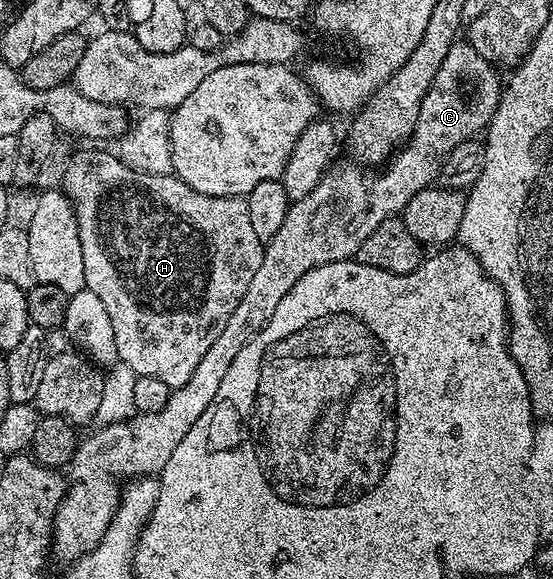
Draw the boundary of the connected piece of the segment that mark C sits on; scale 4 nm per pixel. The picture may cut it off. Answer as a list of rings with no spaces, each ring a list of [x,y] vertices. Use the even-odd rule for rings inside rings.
[[[468,43],[453,44],[419,107],[418,122],[415,123],[407,144],[397,149],[384,167],[376,169],[361,163],[334,164],[331,171],[325,174],[309,195],[290,204],[287,219],[283,219],[283,227],[279,227],[279,231],[275,231],[275,235],[265,245],[263,263],[259,263],[259,271],[255,271],[255,276],[247,286],[243,299],[239,299],[239,307],[231,311],[231,319],[227,319],[227,327],[219,331],[219,339],[211,343],[211,351],[207,351],[207,355],[199,359],[199,367],[195,367],[191,379],[187,379],[187,383],[170,392],[163,411],[137,413],[126,421],[102,425],[96,430],[98,433],[91,434],[86,441],[84,438],[78,444],[73,460],[67,466],[65,498],[59,503],[57,513],[53,517],[51,553],[54,558],[58,557],[61,561],[67,561],[66,563],[74,563],[90,553],[103,539],[103,535],[107,535],[107,527],[121,501],[123,483],[130,479],[160,474],[167,459],[171,459],[175,447],[179,447],[183,435],[187,435],[187,431],[195,427],[195,419],[199,419],[199,415],[207,411],[211,399],[215,399],[215,391],[219,391],[219,383],[223,383],[223,375],[227,375],[235,355],[239,355],[239,351],[243,351],[243,347],[251,343],[253,336],[271,319],[271,315],[275,315],[275,307],[279,307],[283,295],[287,295],[287,291],[291,291],[291,287],[295,287],[295,283],[299,283],[299,279],[307,275],[307,271],[323,263],[350,260],[363,243],[363,239],[367,239],[367,235],[375,231],[375,227],[400,214],[416,193],[430,188],[438,180],[443,158],[456,145],[463,141],[472,141],[488,130],[497,110],[497,104],[501,102],[503,77],[501,81],[497,73],[500,73],[498,66],[483,59],[483,55],[475,51],[475,47],[471,47]]]

